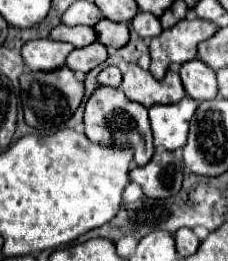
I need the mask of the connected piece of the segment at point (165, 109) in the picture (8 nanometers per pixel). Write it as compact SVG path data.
M183 97L173 105L153 105L149 109L149 121L155 137L155 147L175 151L187 143L189 121L199 107L199 101Z

